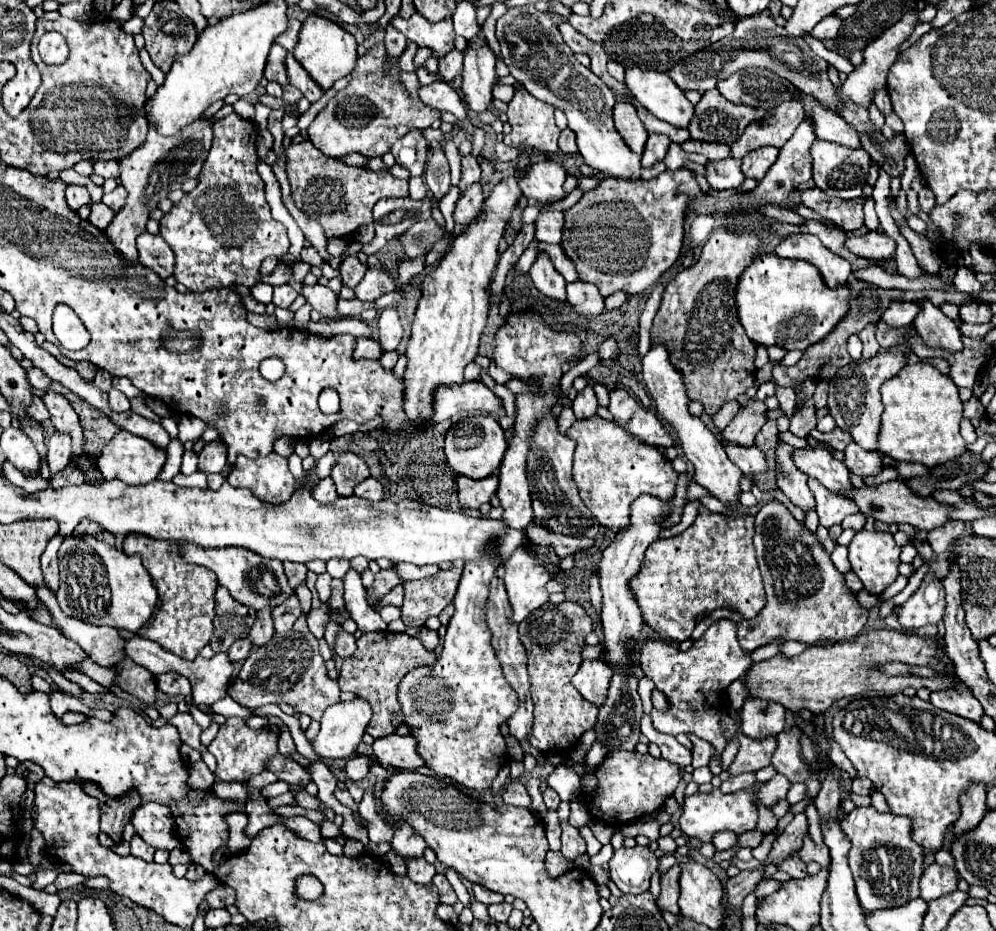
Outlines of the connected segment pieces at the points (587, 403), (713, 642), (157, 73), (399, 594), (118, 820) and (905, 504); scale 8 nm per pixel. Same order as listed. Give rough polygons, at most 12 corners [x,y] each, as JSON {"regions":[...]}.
{"regions":[[[585,388],[573,400],[577,420],[597,414],[597,396]],[[713,622],[687,652],[645,640],[639,662],[667,712],[653,726],[715,744],[723,690],[753,664],[735,626]],[[145,48],[139,50],[140,60],[157,86],[165,80],[163,73],[153,64]],[[395,586],[375,602],[375,610],[387,604],[403,604],[403,586]],[[83,782],[89,796],[101,800],[101,830],[115,842],[141,804],[139,792],[129,790],[111,798],[95,782]],[[903,480],[853,488],[861,512],[933,530],[953,506],[917,496]]]}

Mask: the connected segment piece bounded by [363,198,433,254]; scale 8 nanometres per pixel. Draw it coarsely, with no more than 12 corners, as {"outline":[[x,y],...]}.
{"outline":[[431,198],[381,200],[373,208],[379,252],[415,222],[431,218]]}

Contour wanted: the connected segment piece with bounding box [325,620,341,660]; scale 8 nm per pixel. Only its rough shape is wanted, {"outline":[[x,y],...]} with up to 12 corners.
{"outline":[[332,620],[325,626],[325,640],[337,660],[333,644],[341,626]]}

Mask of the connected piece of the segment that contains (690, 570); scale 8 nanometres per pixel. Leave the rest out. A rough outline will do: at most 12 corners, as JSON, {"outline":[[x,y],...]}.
{"outline":[[751,514],[655,540],[629,588],[663,640],[765,606]]}

